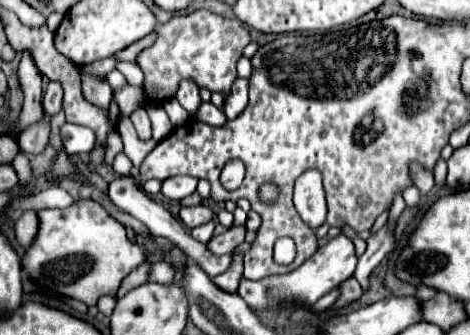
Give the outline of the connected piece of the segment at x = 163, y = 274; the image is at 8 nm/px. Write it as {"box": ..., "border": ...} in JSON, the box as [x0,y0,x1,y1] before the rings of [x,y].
{"box":[149,261,175,283],"border":[[[163,261],[153,263],[153,271],[149,275],[149,281],[153,281],[153,283],[171,283],[173,277],[175,277],[175,267],[173,265],[163,263]]]}

